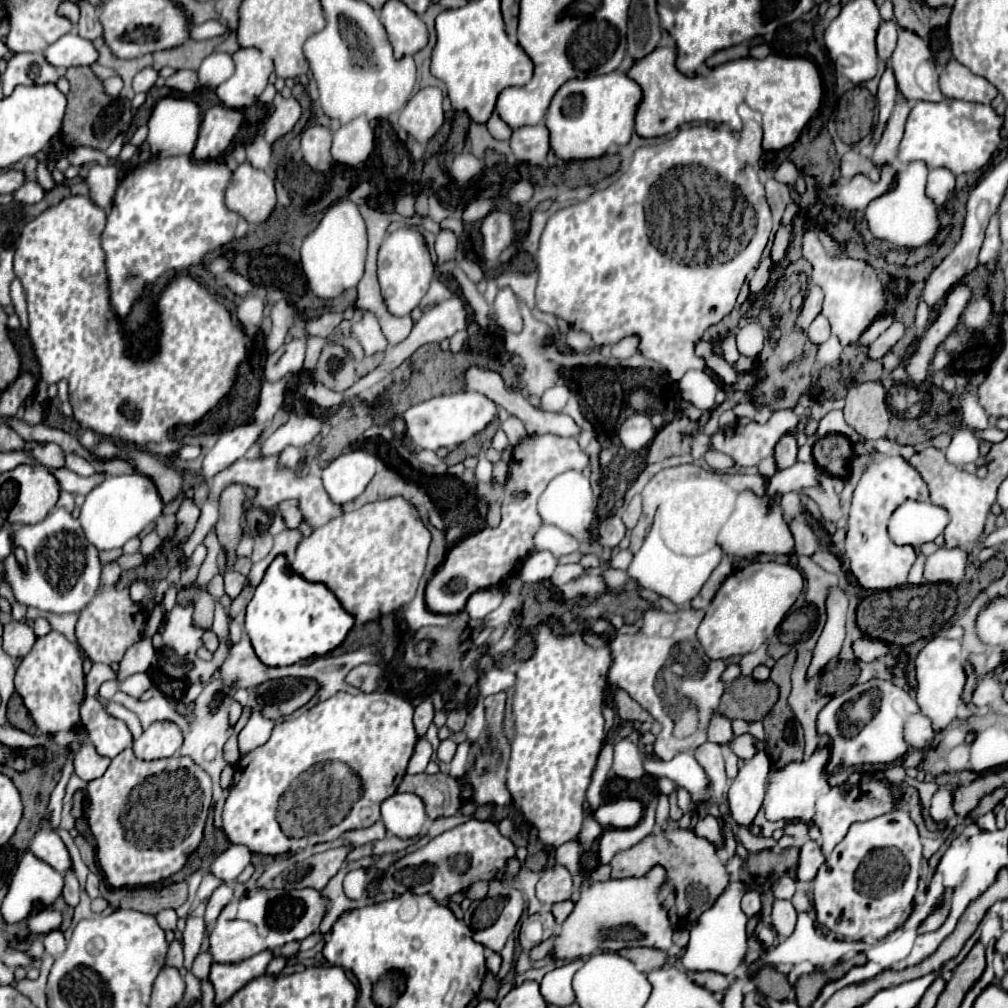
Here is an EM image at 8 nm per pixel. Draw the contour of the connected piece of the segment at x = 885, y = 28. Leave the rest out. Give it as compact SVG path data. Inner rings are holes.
M887 20L887 22L881 22L879 26L879 32L877 32L877 52L879 52L879 60L887 62L895 50L895 44L897 44L897 24L893 20Z

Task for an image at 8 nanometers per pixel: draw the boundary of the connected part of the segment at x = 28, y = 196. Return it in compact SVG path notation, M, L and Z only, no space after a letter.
M35 180L23 184L17 192L13 192L13 200L23 202L23 204L37 204L43 200L43 196L45 196L45 190Z

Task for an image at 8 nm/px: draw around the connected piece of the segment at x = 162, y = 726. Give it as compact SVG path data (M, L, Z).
M153 722L135 742L133 752L141 760L157 760L175 756L183 744L183 736L173 722Z

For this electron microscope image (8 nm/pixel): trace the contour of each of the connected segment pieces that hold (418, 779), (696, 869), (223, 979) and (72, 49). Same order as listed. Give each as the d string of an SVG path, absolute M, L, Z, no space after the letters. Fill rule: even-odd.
M407 774L397 792L417 794L425 802L429 818L453 816L459 810L459 784L447 774Z
M673 830L661 832L661 836L647 836L641 844L619 852L611 860L611 878L643 878L655 866L663 866L667 870L665 886L671 886L675 892L675 906L669 910L669 922L673 928L691 928L697 918L717 902L731 882L731 874L717 856L715 846L709 840L695 836L691 830Z
M267 950L267 952L261 952L247 960L235 962L235 964L213 962L211 972L209 972L209 982L215 988L215 1004L219 1006L219 1004L227 1002L247 982L261 976L265 972L267 964L271 962L271 958L273 958L273 954Z
M69 32L61 36L55 44L45 50L47 60L57 68L71 68L71 66L91 66L97 62L99 52L91 40L81 38L77 32Z

